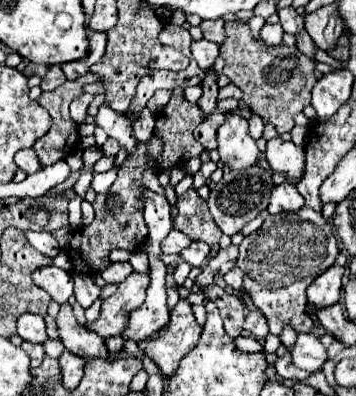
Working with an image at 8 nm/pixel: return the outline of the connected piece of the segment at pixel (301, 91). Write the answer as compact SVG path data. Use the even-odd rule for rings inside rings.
M239 21L225 23L227 41L221 47L225 59L223 75L231 79L243 91L243 103L263 119L263 123L275 125L277 133L287 133L295 127L293 117L311 103L311 89L317 81L315 61L303 55L297 47L265 45L251 35L251 29Z

